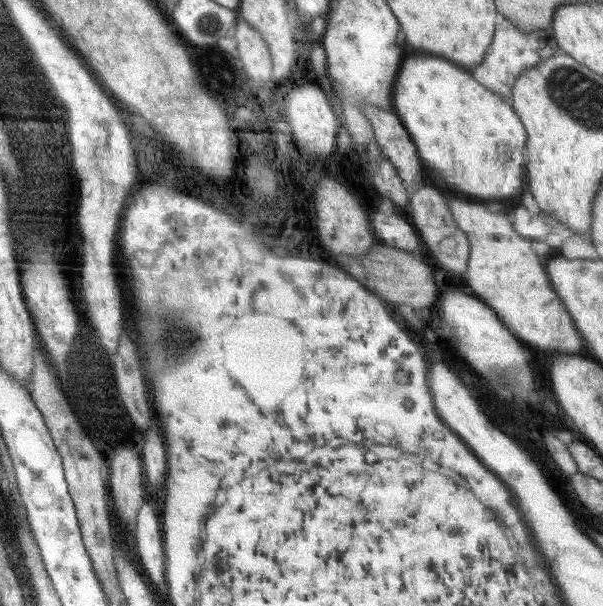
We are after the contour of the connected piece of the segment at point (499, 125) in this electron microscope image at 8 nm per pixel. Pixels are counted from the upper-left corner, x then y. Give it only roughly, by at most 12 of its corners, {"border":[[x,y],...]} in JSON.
{"border":[[411,54],[393,111],[422,164],[481,200],[523,192],[520,115]]}

